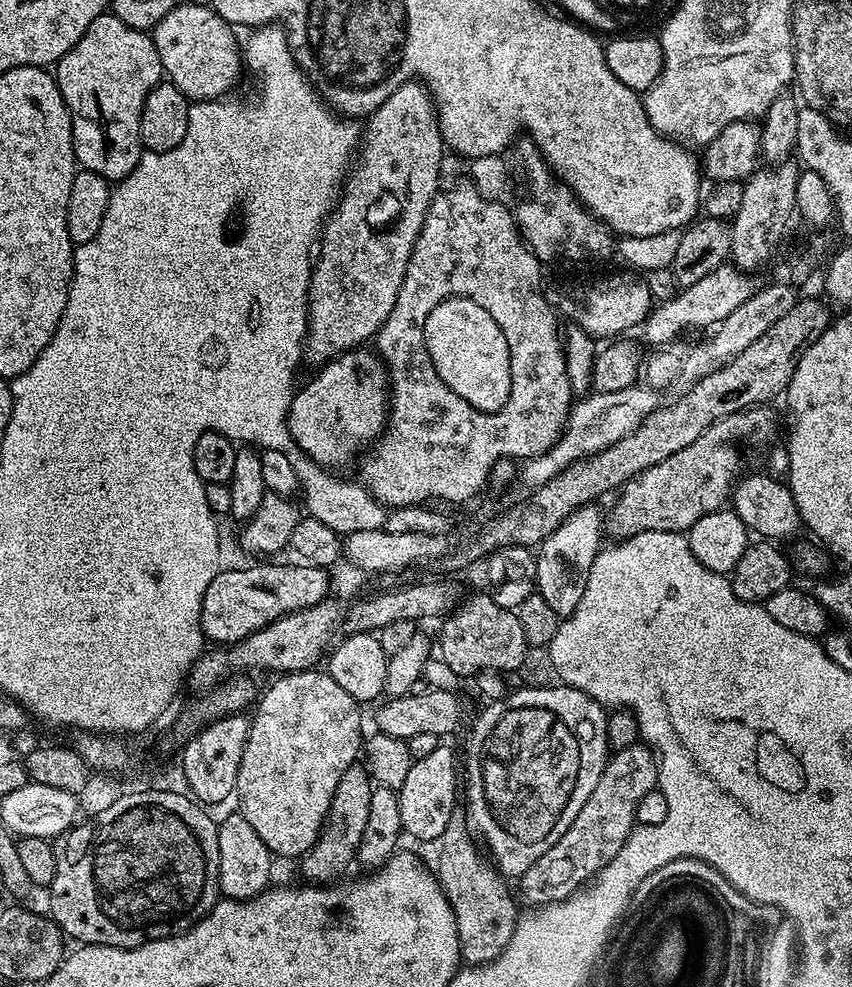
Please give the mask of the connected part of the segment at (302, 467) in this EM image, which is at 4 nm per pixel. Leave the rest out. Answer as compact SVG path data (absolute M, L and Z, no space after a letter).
M293 446L287 449L287 454L290 462L296 468L299 483L303 487L304 484L308 487L308 497L304 500L305 506L308 507L307 515L322 522L322 526L330 526L330 530L338 534L358 530L378 530L384 527L385 505L372 496L363 483L343 484L336 474L330 474L329 469L317 466L309 456L305 456L301 448Z

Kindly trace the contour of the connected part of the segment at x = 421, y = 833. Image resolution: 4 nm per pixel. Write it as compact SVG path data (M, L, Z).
M441 742L426 758L413 760L406 782L398 789L398 814L402 814L402 829L407 835L409 832L416 840L439 841L457 810L456 756L447 743Z

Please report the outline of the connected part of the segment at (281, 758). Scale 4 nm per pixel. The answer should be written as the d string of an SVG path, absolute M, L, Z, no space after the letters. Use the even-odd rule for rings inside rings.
M327 671L289 672L273 680L276 681L265 692L263 689L262 695L251 713L248 737L242 752L242 766L238 768L238 782L234 796L237 801L240 799L239 815L244 816L246 822L250 822L250 826L257 832L258 838L262 838L262 842L266 842L266 846L272 851L273 857L296 856L295 858L302 858L316 845L316 840L320 837L320 832L324 828L324 819L328 816L331 803L334 802L334 790L338 790L338 782L342 779L342 774L346 774L349 766L357 763L358 757L361 755L360 712L356 709L359 708L358 701L350 698L350 694L346 694L346 690L342 690L342 686L338 686L338 682L334 682L334 678L330 678Z

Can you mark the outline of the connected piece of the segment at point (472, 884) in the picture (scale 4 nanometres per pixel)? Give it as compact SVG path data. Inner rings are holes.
M479 847L466 852L466 856L460 856L459 862L450 858L437 859L435 863L435 875L450 905L451 919L456 922L463 963L468 966L490 963L514 934L518 907L508 893L509 881L485 859Z

